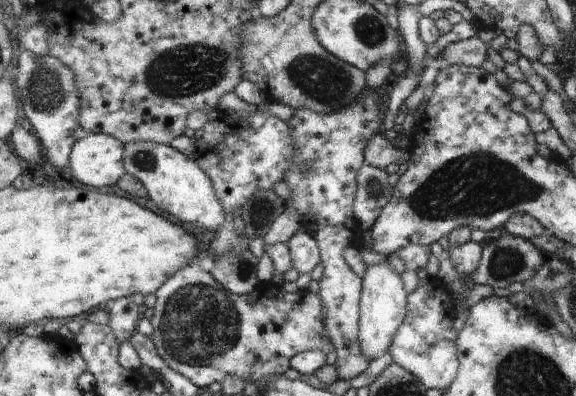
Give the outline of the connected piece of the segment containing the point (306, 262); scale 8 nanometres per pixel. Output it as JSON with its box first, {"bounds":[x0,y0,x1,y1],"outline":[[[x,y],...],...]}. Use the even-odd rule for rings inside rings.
{"bounds":[287,230,323,275],"outline":[[[300,230],[287,246],[293,259],[293,268],[300,275],[310,274],[318,264],[323,263],[315,236],[310,236],[304,230]]]}

